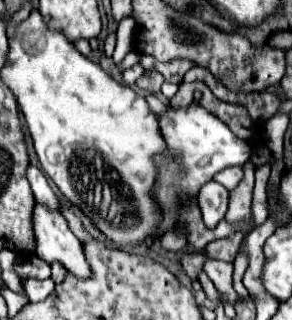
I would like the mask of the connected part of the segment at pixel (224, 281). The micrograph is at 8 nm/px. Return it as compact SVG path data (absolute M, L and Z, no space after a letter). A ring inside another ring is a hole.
M208 260L204 266L204 272L210 276L214 286L228 298L230 304L240 302L240 296L236 294L232 286L232 264L228 262L218 262L218 260Z

